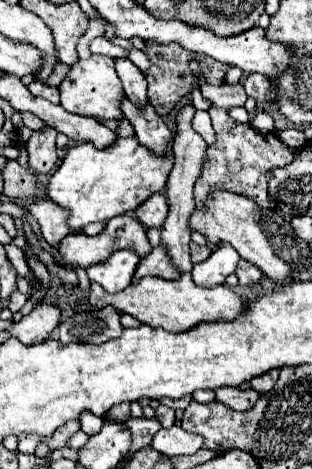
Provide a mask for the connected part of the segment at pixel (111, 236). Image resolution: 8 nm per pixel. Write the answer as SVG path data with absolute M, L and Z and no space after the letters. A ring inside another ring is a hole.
M121 214L119 218L111 218L111 222L107 222L105 230L97 236L85 236L83 232L79 234L69 234L61 240L59 248L57 248L57 254L59 258L65 262L63 268L71 270L71 272L77 272L77 268L89 268L93 264L99 264L99 262L105 262L115 250L131 250L131 252L137 252L141 258L145 258L149 252L151 252L151 242L147 238L147 228L131 214Z

